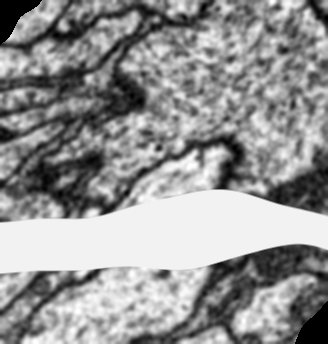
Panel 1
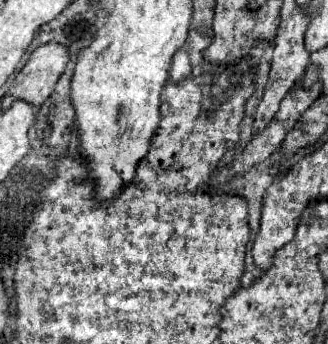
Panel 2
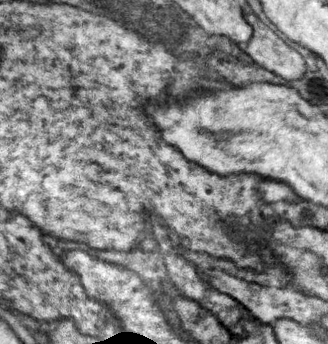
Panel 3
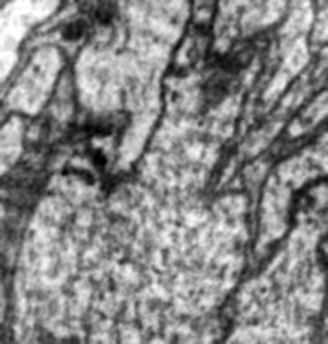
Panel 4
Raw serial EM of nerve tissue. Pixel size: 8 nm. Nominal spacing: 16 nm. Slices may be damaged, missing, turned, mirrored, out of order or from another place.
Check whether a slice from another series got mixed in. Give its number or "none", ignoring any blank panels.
none

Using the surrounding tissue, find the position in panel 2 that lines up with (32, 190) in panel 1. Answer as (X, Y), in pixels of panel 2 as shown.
(247, 56)

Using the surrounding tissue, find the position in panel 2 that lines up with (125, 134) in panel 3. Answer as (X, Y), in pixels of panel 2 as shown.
(135, 215)

